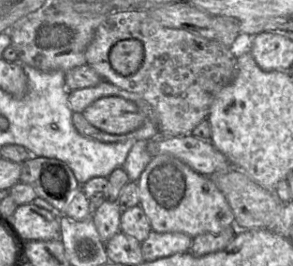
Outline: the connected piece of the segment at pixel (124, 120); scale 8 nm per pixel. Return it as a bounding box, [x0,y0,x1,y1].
[81,96,144,134]

